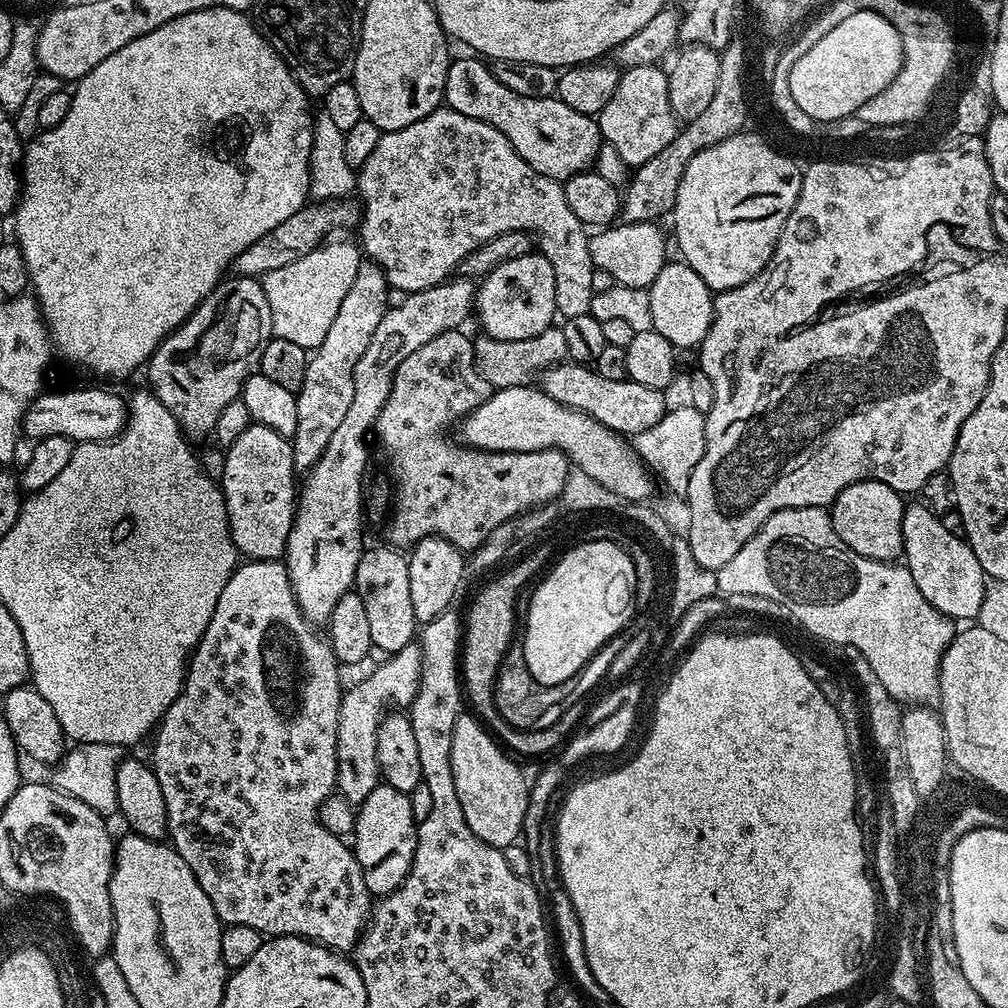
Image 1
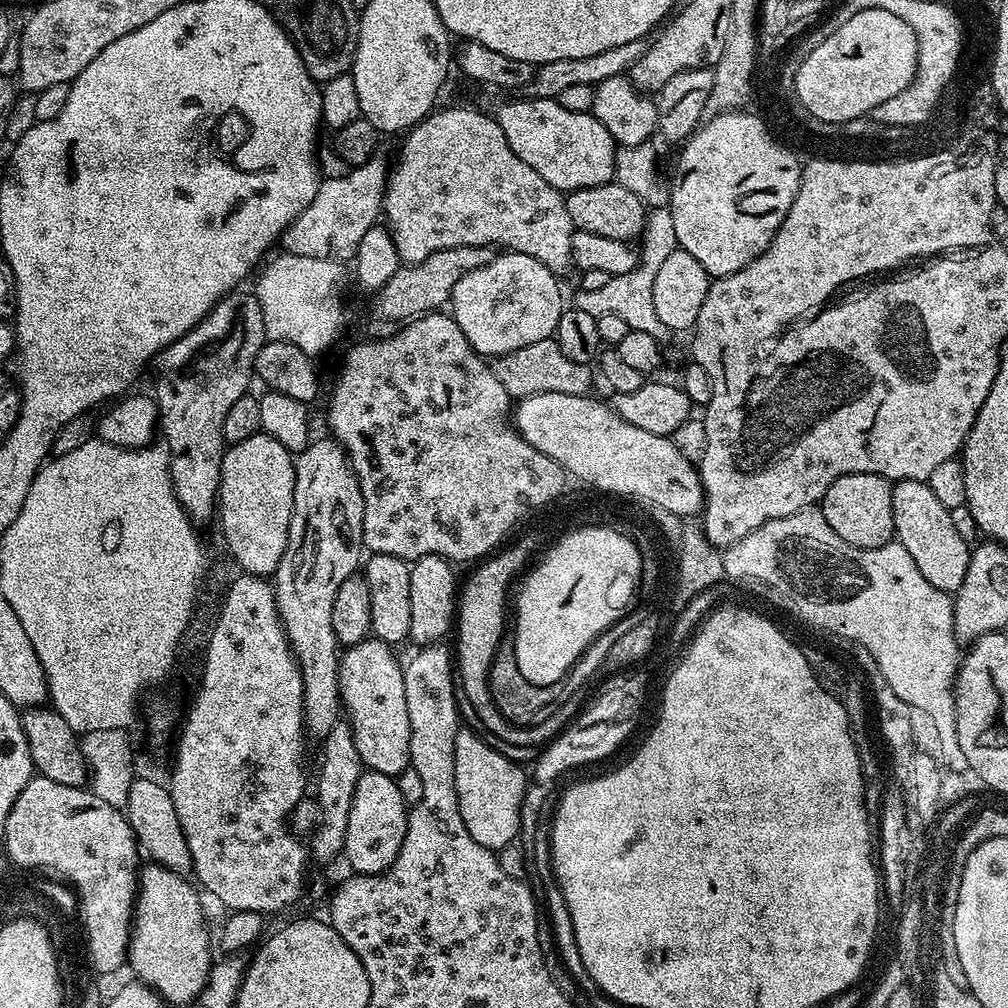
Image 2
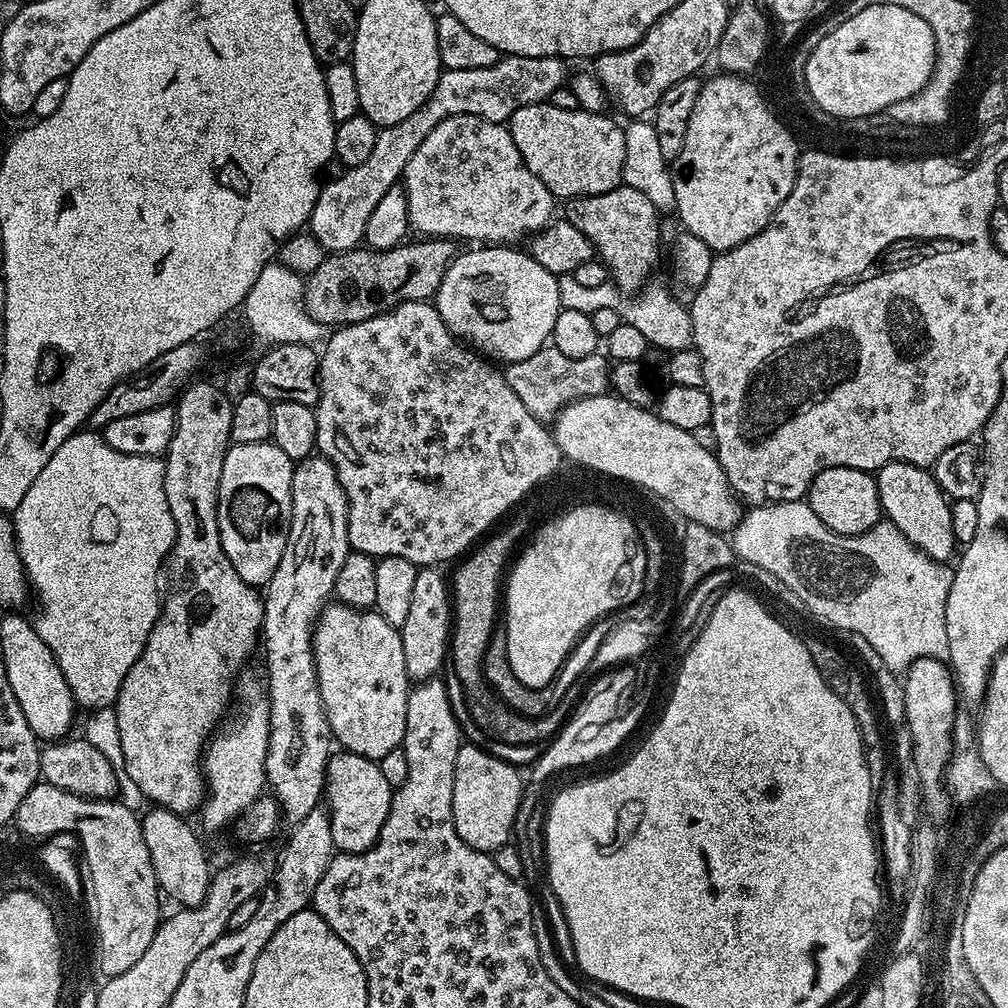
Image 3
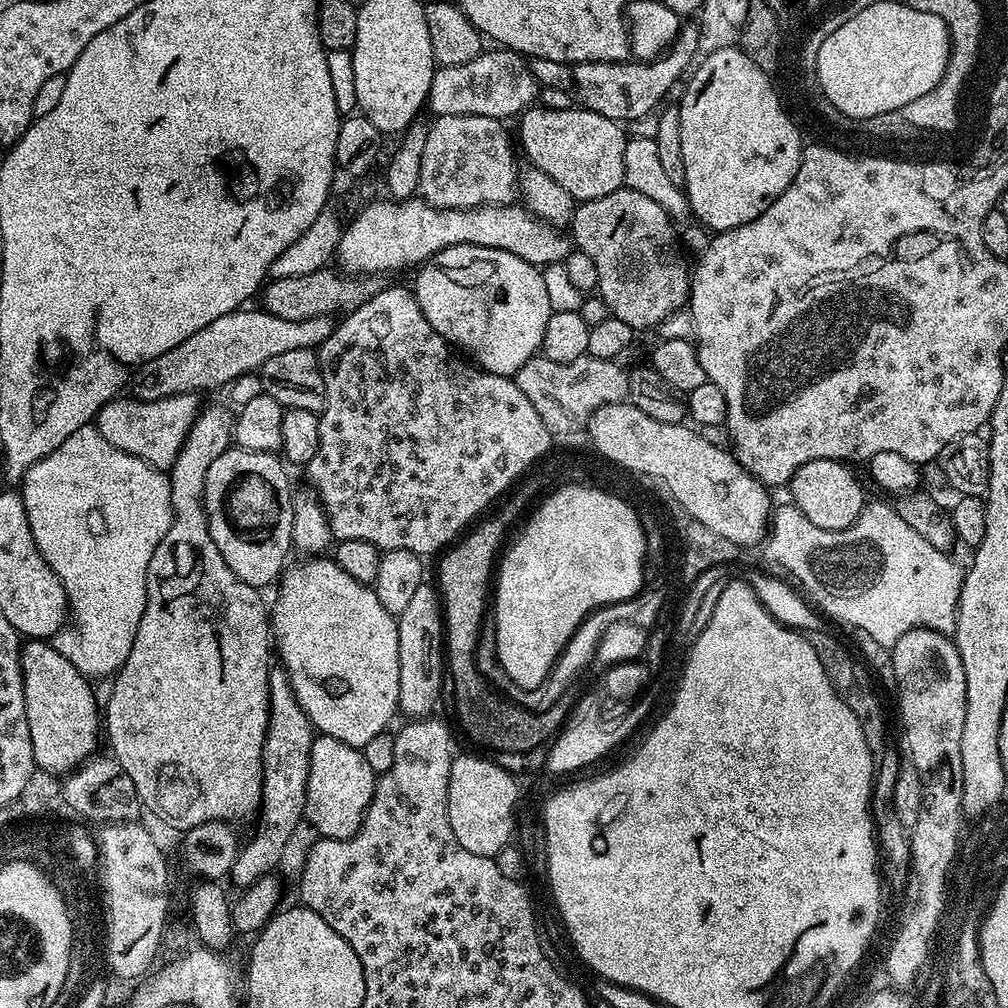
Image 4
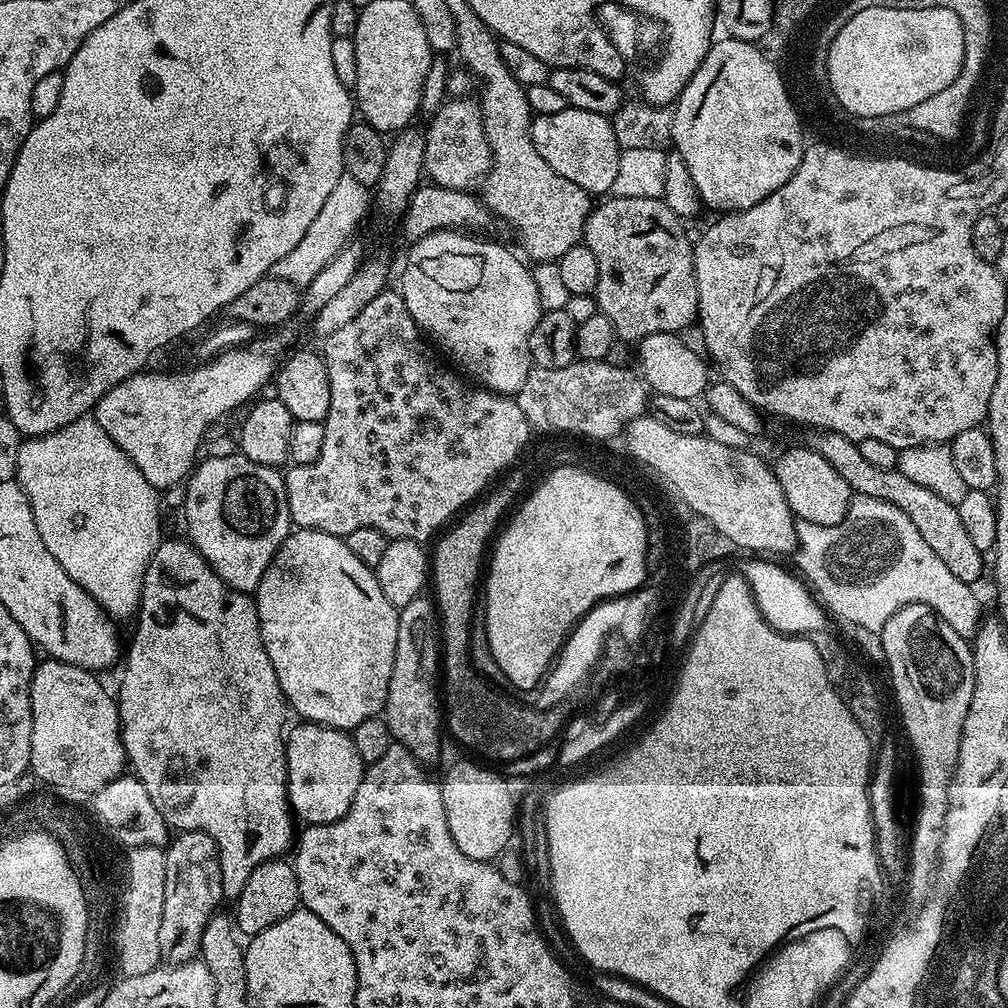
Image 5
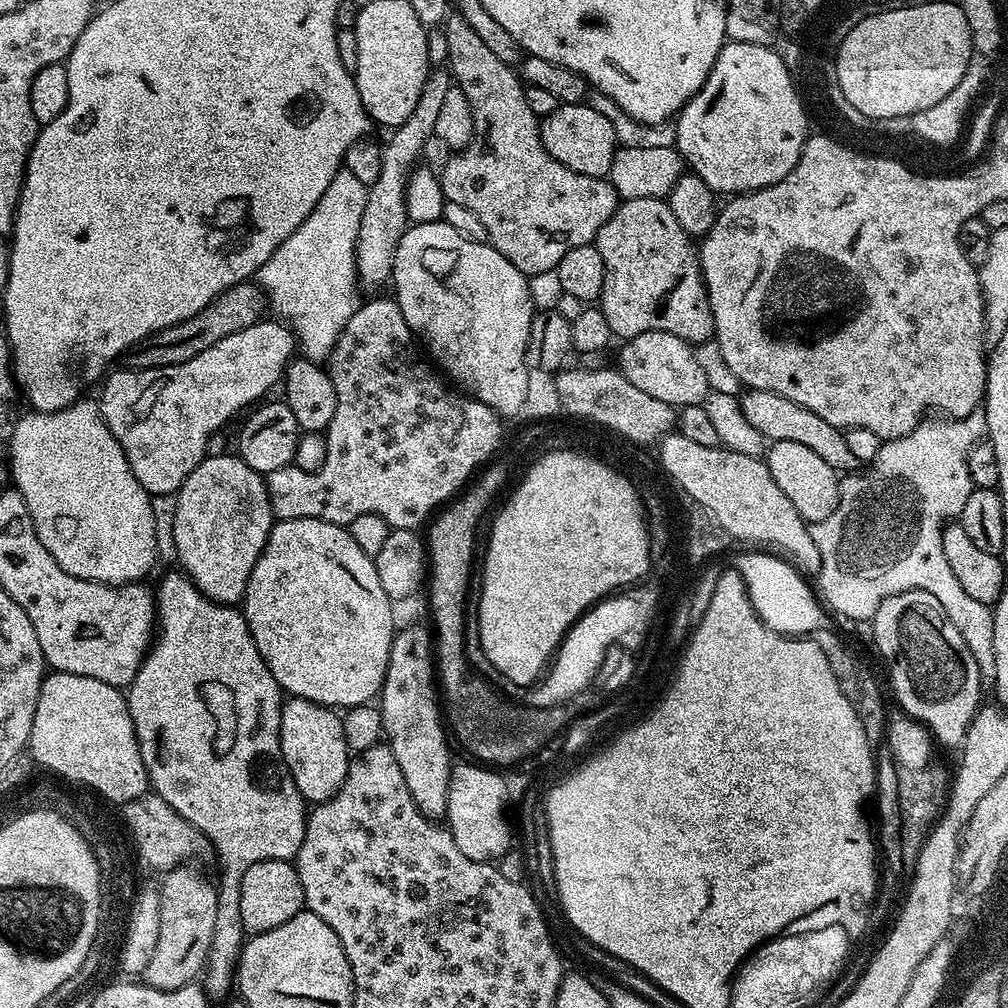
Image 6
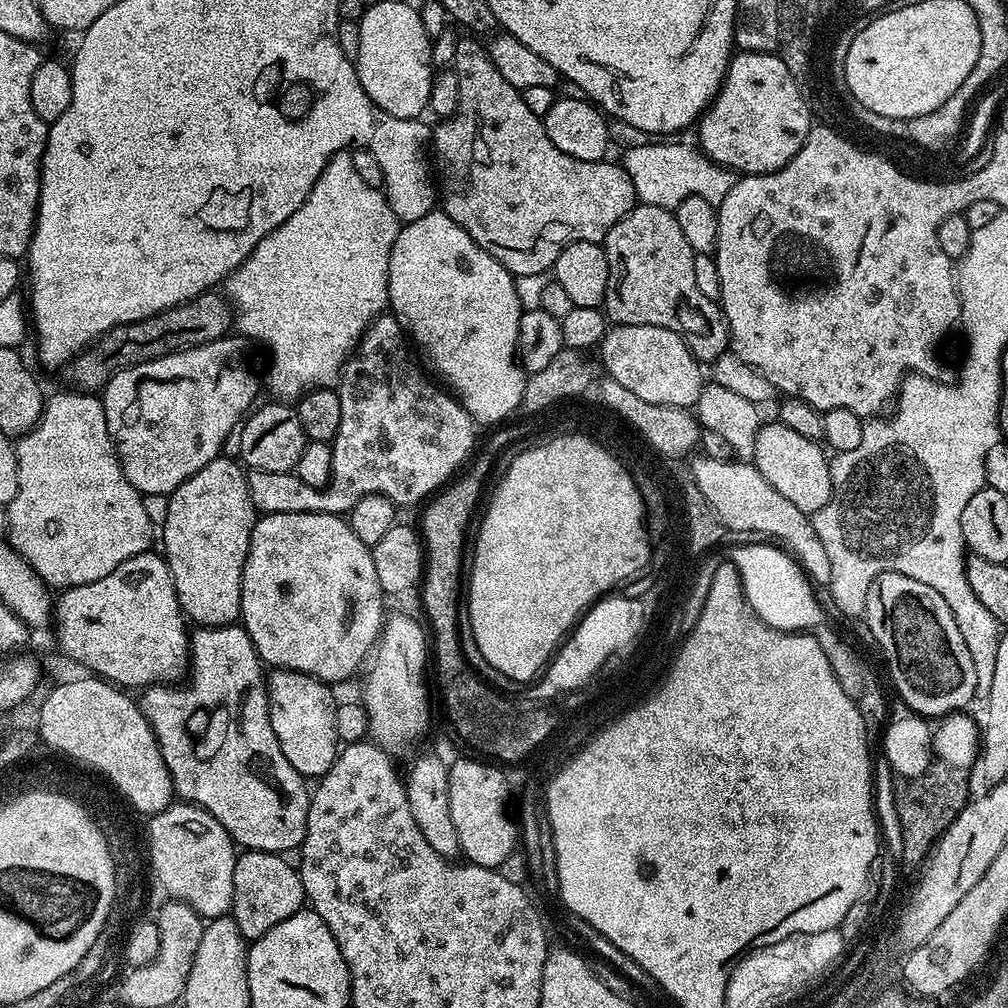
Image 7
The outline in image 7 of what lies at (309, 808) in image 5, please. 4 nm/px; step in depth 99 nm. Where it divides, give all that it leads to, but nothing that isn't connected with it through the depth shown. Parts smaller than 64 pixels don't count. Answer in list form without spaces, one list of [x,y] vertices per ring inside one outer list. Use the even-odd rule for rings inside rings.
[[[283,670],[273,671],[266,683],[270,722],[282,746],[282,754],[286,754],[286,762],[290,762],[290,766],[294,766],[294,770],[305,778],[324,776],[335,762],[338,751],[335,732],[338,700],[332,697],[333,689],[313,676]]]

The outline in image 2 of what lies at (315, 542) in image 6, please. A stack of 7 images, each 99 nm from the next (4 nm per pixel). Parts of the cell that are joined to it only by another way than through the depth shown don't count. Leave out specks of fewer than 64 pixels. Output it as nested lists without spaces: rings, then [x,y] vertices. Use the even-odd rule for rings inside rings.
[[[375,638],[345,647],[340,656],[340,702],[352,725],[354,744],[365,769],[398,777],[410,767],[410,710],[406,710],[406,682],[393,645]]]

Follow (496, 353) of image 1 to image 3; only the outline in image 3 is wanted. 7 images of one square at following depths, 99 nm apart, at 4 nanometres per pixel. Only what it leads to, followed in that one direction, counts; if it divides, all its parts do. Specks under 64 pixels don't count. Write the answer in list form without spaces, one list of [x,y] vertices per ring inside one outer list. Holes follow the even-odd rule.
[[[545,346],[539,348],[530,358],[514,362],[503,369],[506,382],[518,399],[526,405],[526,410],[541,422],[552,422],[568,404],[582,398],[602,396],[609,391],[610,360],[607,355],[597,354],[586,358],[566,358],[562,350]]]

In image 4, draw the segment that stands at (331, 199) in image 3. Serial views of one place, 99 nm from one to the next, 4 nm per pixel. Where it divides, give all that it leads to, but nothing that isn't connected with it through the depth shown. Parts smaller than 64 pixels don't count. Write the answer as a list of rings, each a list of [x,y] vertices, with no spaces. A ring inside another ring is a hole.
[[[493,47],[493,52],[481,51],[478,58],[470,62],[462,62],[462,66],[437,67],[434,78],[430,82],[430,90],[426,101],[427,111],[432,111],[433,117],[438,116],[485,116],[501,122],[507,121],[507,116],[519,117],[525,108],[537,103],[541,86],[528,69],[528,60],[519,52],[511,52],[508,48]]]

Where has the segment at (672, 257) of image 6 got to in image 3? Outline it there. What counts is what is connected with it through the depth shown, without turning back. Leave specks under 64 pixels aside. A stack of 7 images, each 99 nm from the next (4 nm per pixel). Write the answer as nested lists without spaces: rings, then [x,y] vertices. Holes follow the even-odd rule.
[[[621,186],[606,194],[593,196],[573,196],[567,201],[566,218],[592,243],[595,255],[600,263],[608,267],[611,283],[615,284],[625,294],[637,293],[649,283],[648,275],[656,268],[656,259],[660,256],[662,239],[660,236],[661,214],[656,213],[656,204],[647,191]]]

